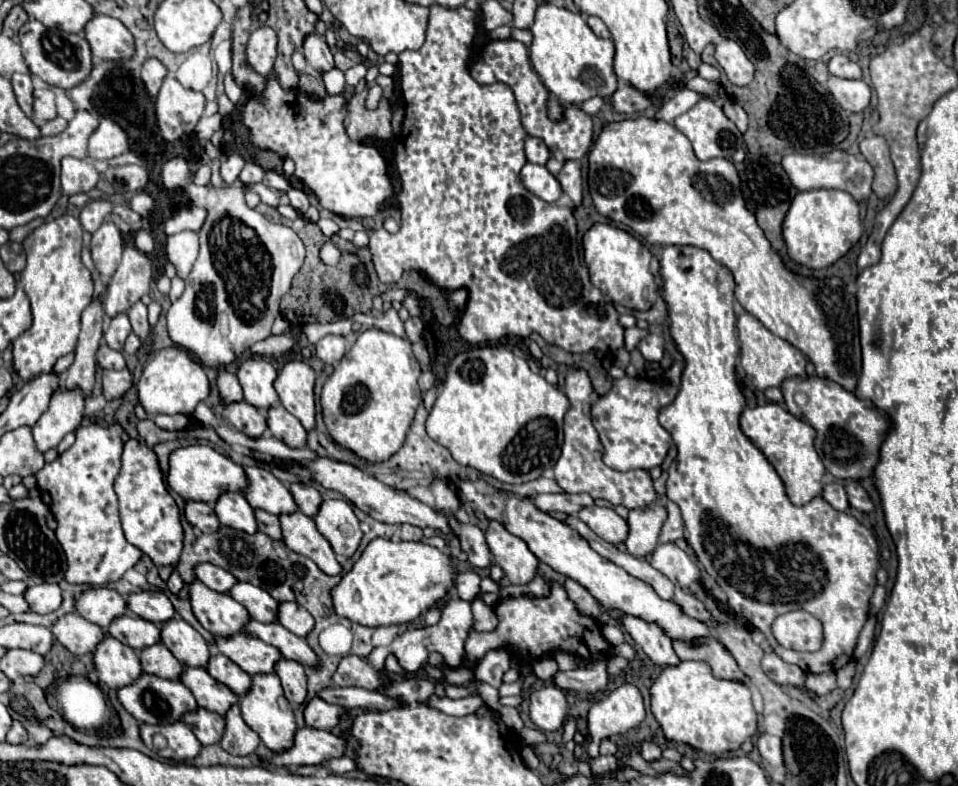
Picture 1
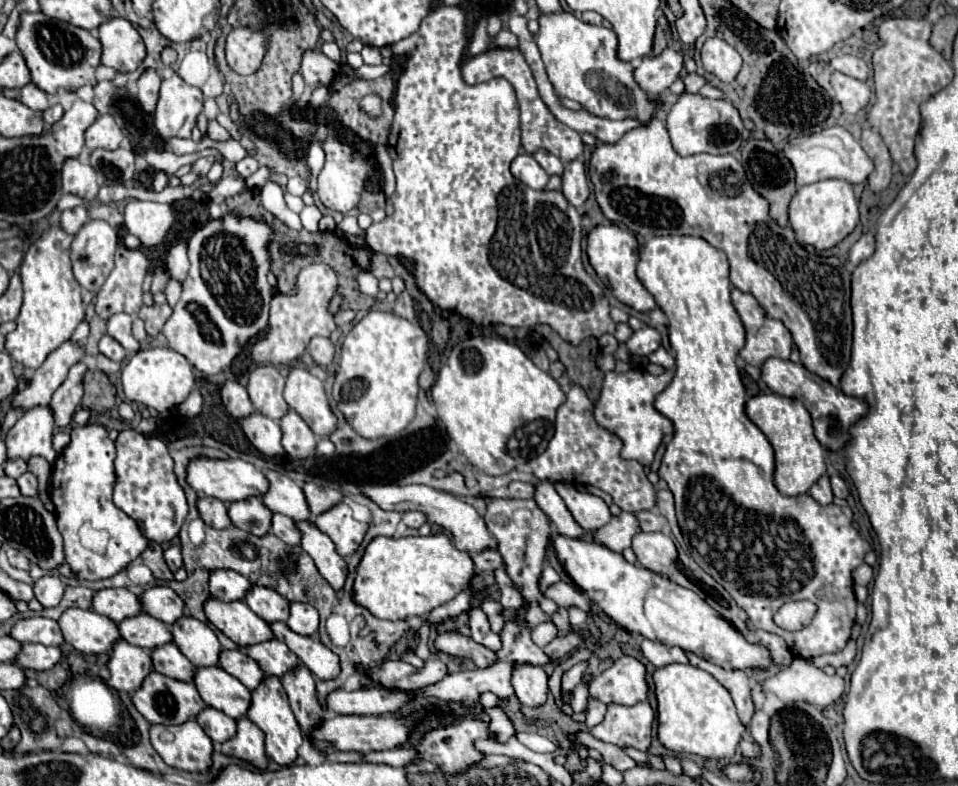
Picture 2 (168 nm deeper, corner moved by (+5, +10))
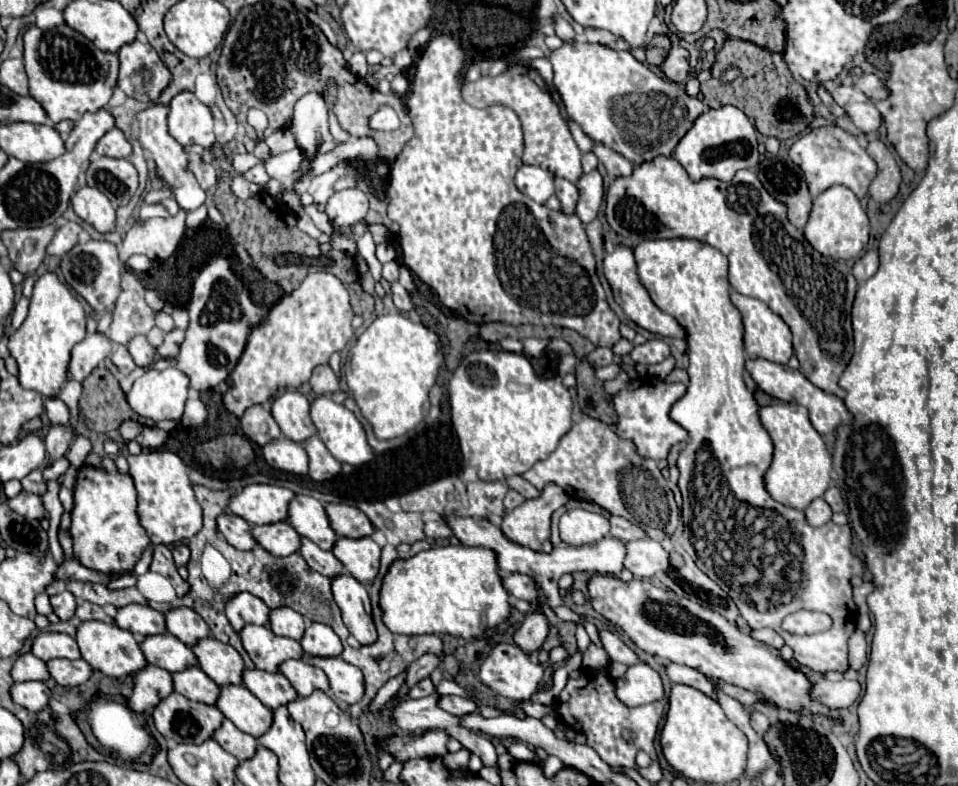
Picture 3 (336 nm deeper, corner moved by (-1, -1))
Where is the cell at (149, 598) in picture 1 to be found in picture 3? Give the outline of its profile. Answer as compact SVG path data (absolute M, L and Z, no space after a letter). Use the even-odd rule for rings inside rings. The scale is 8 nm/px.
M172 608L164 614L166 618L166 628L172 636L176 636L180 642L184 642L186 646L196 644L196 640L210 636L210 630L206 626L206 622L196 616L196 612L192 612L192 608Z

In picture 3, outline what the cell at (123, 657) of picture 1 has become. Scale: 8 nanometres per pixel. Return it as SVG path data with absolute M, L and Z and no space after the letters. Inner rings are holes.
M146 664L140 672L134 674L134 690L128 698L128 706L134 712L148 712L172 690L172 674L164 668Z

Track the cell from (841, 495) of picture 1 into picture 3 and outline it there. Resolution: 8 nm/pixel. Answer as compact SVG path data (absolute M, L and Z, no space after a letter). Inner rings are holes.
M816 498L812 500L812 504L804 510L808 522L812 526L822 526L832 518L832 508L828 508L828 502L824 498Z

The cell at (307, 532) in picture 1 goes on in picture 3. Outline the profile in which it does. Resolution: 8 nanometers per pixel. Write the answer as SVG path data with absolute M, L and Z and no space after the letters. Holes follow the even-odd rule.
M346 572L332 578L332 594L342 610L344 624L360 644L372 644L376 640L376 628L370 616L370 598L364 584Z

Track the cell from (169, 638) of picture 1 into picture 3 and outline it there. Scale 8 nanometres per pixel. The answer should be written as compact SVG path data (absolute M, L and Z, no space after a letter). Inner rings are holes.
M212 636L200 638L192 652L198 660L198 666L204 674L208 674L216 684L228 686L228 684L242 684L242 670L244 660L240 654L230 646L224 644Z

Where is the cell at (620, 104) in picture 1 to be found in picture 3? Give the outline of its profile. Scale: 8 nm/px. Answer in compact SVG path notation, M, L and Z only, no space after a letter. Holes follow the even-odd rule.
M672 48L668 58L664 60L664 64L660 66L662 74L666 80L674 82L674 84L684 84L686 76L690 74L691 68L689 64L690 55L688 50L684 48Z

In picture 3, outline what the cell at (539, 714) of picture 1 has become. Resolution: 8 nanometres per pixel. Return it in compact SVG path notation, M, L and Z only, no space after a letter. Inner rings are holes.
M496 644L480 664L478 678L500 696L528 700L538 692L544 668L532 664L514 644Z

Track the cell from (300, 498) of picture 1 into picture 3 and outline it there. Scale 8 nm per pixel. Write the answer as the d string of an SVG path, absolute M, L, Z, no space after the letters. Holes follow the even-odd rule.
M342 502L326 504L326 514L330 520L330 528L336 532L336 536L362 538L372 534L370 520L356 506L348 506Z

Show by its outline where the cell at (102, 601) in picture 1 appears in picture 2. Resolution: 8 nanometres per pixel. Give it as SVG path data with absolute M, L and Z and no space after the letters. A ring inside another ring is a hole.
M102 589L94 595L92 609L120 623L128 617L136 617L138 613L142 613L142 603L140 597L128 589Z

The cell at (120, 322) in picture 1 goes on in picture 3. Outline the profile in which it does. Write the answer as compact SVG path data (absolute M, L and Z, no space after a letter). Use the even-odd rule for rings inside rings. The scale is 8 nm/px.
M134 336L130 342L128 342L128 352L132 354L136 366L140 368L148 368L152 362L154 362L154 354L156 354L156 348L152 348L144 336Z

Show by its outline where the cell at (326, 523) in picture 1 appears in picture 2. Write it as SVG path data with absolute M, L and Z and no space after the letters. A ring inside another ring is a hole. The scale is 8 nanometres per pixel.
M346 503L334 505L330 511L318 515L314 523L322 533L326 533L334 541L336 551L342 557L354 555L368 531L368 525L358 523L352 517L352 509Z

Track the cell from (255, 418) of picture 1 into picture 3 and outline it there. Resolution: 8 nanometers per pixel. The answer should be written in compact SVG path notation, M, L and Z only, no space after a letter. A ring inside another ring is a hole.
M288 438L272 440L266 446L262 446L264 460L278 470L284 472L294 472L294 474L306 474L308 472L308 456L304 448Z

